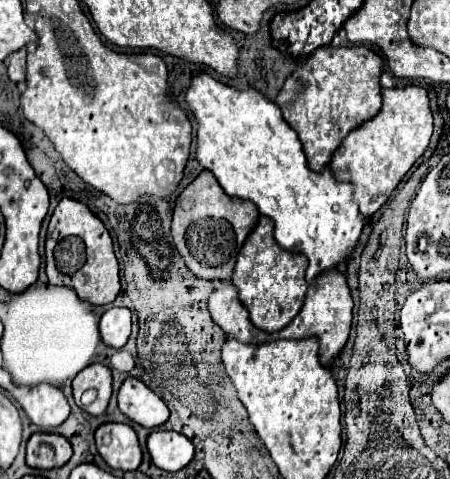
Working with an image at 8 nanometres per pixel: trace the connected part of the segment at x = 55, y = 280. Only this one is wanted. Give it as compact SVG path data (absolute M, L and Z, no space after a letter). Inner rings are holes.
M64 197L54 209L54 215L52 215L50 225L48 225L48 237L46 237L46 275L48 275L48 281L52 285L70 287L78 293L78 297L82 297L84 301L88 301L92 305L108 305L120 293L118 261L116 261L116 255L114 255L110 233L104 227L104 223L80 201ZM68 237L82 239L84 249L86 249L86 261L84 261L84 265L80 265L76 269L68 269L68 267L62 267L62 265L58 267L58 263L56 263L56 247L58 247L60 241L64 241ZM66 269L74 271L74 273L70 275Z

